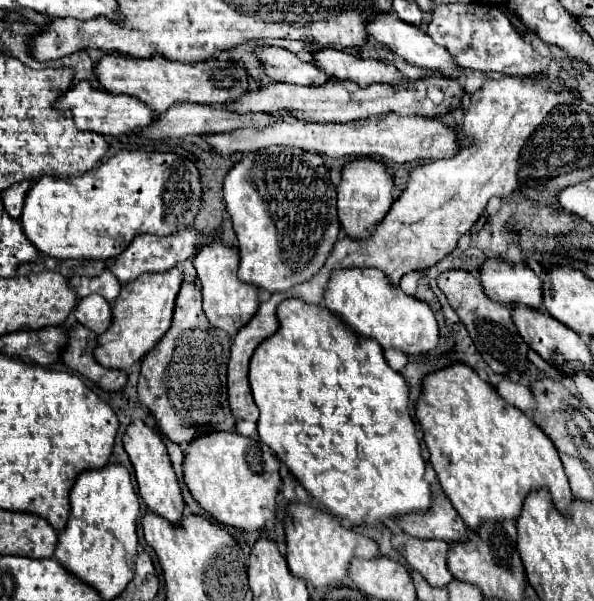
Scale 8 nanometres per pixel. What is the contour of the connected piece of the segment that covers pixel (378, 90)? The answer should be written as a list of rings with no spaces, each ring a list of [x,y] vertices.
[[[425,77],[417,83],[405,85],[405,89],[389,89],[389,85],[371,85],[361,89],[359,85],[353,85],[351,81],[329,81],[321,87],[299,87],[299,85],[287,85],[287,83],[271,83],[263,85],[259,91],[249,91],[241,101],[233,101],[225,105],[227,109],[233,109],[237,113],[249,113],[249,111],[289,111],[297,119],[305,121],[319,121],[319,123],[347,123],[357,121],[365,117],[385,115],[385,113],[399,113],[399,115],[443,115],[447,111],[453,111],[463,101],[463,89],[449,77]]]

